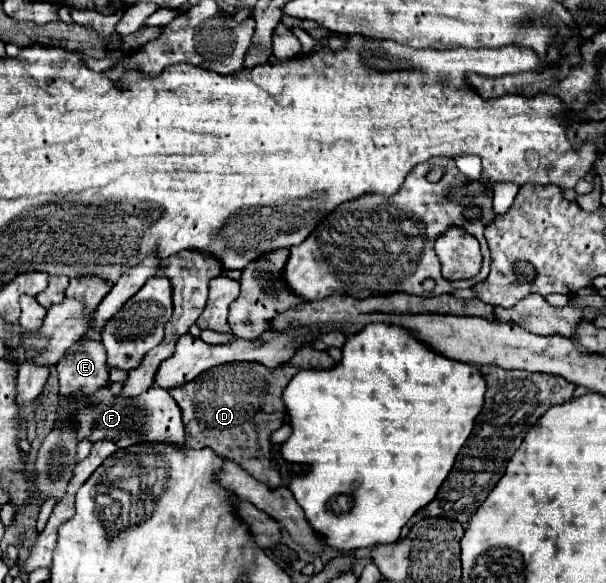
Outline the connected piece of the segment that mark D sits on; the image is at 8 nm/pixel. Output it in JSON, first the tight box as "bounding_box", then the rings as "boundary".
{"bounding_box":[168,346,336,482],"boundary":[[[304,346],[294,354],[294,358],[288,364],[280,366],[278,370],[268,370],[266,366],[256,364],[256,362],[224,364],[224,366],[216,366],[216,368],[202,372],[198,378],[194,378],[182,386],[170,388],[168,392],[172,394],[172,398],[178,402],[180,410],[182,410],[182,422],[186,428],[186,448],[212,448],[212,450],[216,450],[216,454],[224,454],[224,458],[228,458],[236,464],[250,464],[252,476],[256,476],[262,482],[270,482],[270,460],[268,460],[270,446],[264,444],[256,422],[276,422],[276,428],[280,428],[284,424],[282,392],[288,386],[288,382],[300,370],[308,370],[308,368],[330,370],[334,366],[336,366],[336,362],[326,352],[316,350],[312,346]]]}

